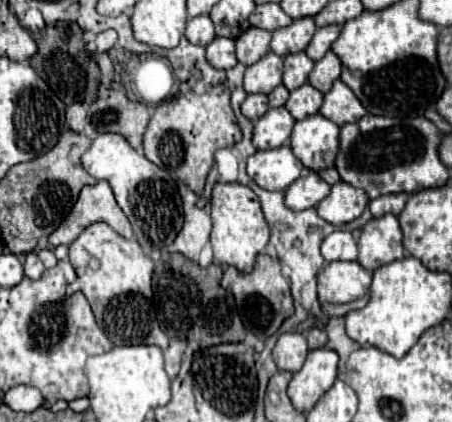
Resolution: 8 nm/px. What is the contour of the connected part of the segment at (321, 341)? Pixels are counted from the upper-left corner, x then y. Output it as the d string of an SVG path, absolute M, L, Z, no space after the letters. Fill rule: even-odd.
M310 328L308 332L306 332L306 338L308 338L308 346L310 348L322 348L324 344L326 344L326 332L324 330L320 330L320 328Z

